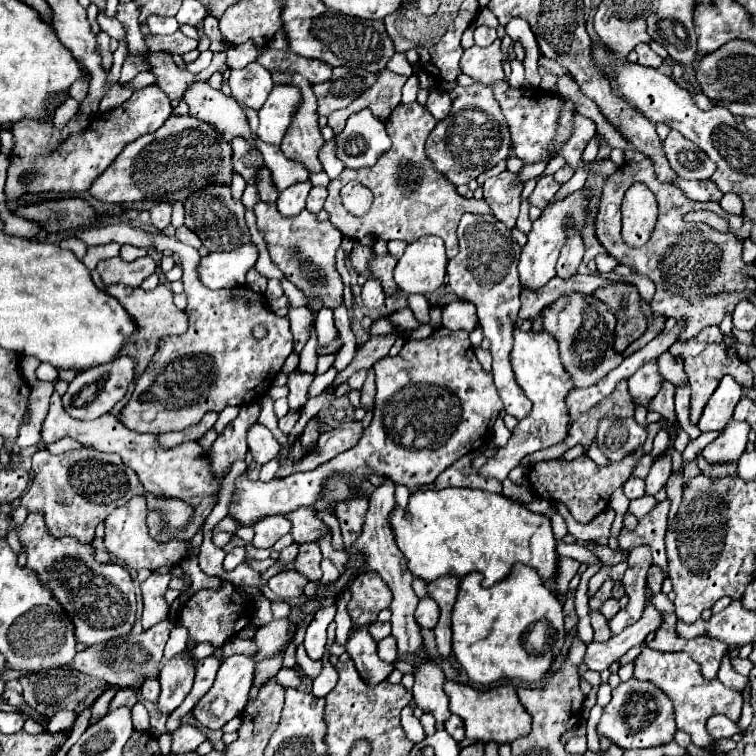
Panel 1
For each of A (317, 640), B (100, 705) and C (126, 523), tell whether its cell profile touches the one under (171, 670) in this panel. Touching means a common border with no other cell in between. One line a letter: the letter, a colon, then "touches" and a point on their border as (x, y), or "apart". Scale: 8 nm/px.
A: apart
B: apart
C: apart

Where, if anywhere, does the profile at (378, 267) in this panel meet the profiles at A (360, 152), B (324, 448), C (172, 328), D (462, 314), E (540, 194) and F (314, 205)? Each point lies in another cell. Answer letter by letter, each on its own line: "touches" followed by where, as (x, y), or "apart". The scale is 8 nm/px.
A: apart
B: apart
C: apart
D: apart
E: apart
F: apart

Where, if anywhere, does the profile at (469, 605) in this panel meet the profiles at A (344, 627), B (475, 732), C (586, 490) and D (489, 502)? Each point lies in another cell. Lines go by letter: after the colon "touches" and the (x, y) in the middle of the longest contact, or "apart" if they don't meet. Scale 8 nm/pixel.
A: apart
B: touches (501, 682)
C: apart
D: touches (506, 577)

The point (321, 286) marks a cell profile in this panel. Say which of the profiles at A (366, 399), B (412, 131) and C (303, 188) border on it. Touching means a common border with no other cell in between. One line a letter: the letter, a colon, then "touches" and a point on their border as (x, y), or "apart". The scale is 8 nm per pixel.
A: apart
B: touches (336, 227)
C: touches (285, 216)

